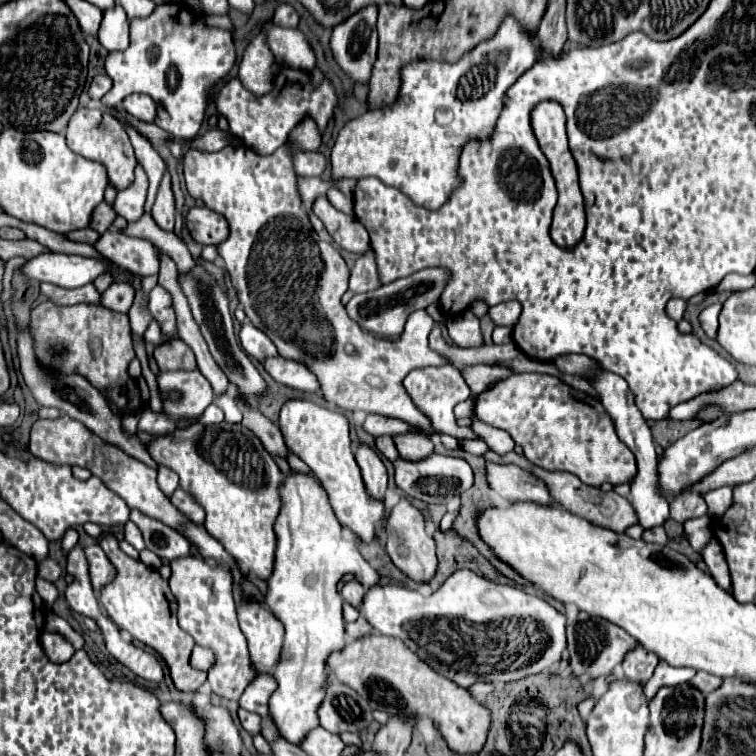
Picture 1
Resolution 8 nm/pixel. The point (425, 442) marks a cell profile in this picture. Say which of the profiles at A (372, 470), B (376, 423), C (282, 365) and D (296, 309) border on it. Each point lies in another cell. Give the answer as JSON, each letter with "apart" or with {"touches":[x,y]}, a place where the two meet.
{"A":"apart","B":{"touches":[404,432]},"C":"apart","D":{"touches":[423,433]}}

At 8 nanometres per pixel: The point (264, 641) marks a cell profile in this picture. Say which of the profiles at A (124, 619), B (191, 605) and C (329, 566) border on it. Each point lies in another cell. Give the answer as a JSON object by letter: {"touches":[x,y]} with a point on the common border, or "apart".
{"A":"apart","B":{"touches":[241,631]},"C":{"touches":[282,634]}}

